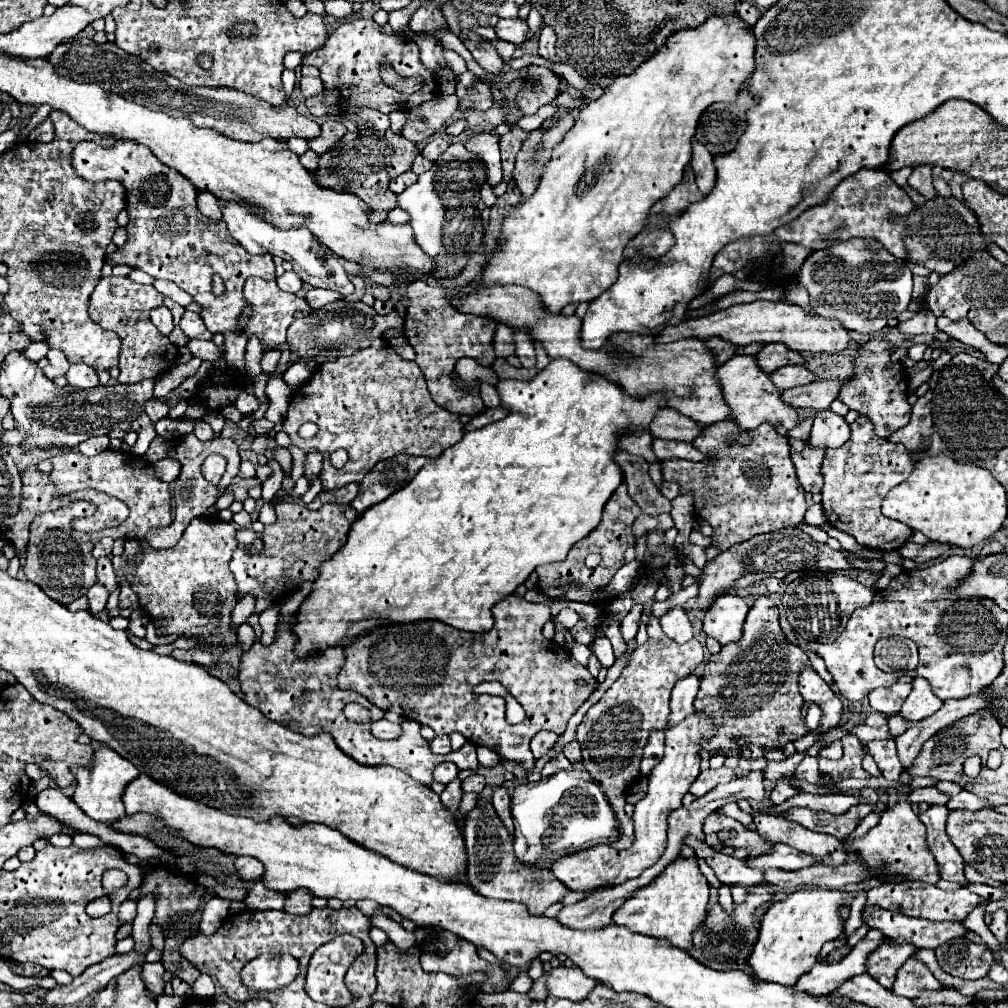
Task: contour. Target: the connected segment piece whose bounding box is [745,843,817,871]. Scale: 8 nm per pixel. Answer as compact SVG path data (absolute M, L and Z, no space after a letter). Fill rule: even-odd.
M779 843L779 845L775 845L775 851L771 851L771 855L763 855L763 859L747 859L745 863L755 869L777 867L777 869L785 869L785 871L795 871L801 867L811 867L817 861L811 855L799 853L793 847Z

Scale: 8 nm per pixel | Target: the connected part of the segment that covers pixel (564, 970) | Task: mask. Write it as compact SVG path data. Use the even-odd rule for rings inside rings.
M557 967L547 973L547 991L553 997L565 997L571 1001L583 1001L599 981L583 975L577 967Z

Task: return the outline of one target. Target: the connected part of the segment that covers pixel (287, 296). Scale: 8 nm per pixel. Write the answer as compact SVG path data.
M249 277L245 283L245 297L253 307L253 315L249 317L247 325L245 325L245 333L247 337L257 335L259 341L263 345L281 345L285 343L285 333L287 327L297 319L297 317L305 317L311 313L311 307L307 305L307 301L303 297L297 297L293 293L285 293L277 287L275 281L265 281L261 277Z

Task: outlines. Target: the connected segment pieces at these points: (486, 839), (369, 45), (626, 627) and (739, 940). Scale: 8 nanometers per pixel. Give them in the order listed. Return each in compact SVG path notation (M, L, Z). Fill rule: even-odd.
M479 801L477 807L467 813L463 839L467 847L467 873L463 881L483 897L517 901L523 903L531 915L543 915L549 905L561 901L561 897L569 891L563 883L559 883L559 879L555 879L555 875L551 875L549 869L539 869L517 861L513 853L513 837L499 821L493 805L487 801Z
M355 19L355 21L347 21L341 27L337 27L327 43L309 55L303 55L303 65L313 65L321 71L321 81L325 83L327 91L335 91L337 99L339 99L339 109L329 109L325 105L325 97L309 97L305 101L307 109L311 115L315 117L325 117L325 115L339 115L347 121L353 121L357 125L369 127L369 121L357 117L357 111L361 107L369 107L369 109L377 109L381 113L393 113L399 109L409 109L411 105L423 103L433 99L439 93L439 83L435 79L435 75L431 75L431 71L427 71L419 59L419 47L413 39L405 37L405 35L385 35L381 31L381 25L377 25L373 19ZM389 63L395 73L399 77L413 77L413 75L423 75L425 73L425 85L419 93L415 95L403 95L399 91L395 91L393 87L385 85L379 77L379 67Z
M635 605L635 607L625 615L625 619L621 621L623 639L635 639L635 633L637 633L637 629L639 629L641 613L643 613L643 607L641 607L641 605Z
M771 885L749 887L747 899L743 903L733 903L733 915L725 913L725 909L719 903L713 903L709 907L705 921L693 931L693 947L689 949L689 955L711 969L743 971L747 967L747 959L753 951L753 945L759 937L759 923L755 923L755 913L759 907L769 905L773 901L773 895L775 895L775 889Z

